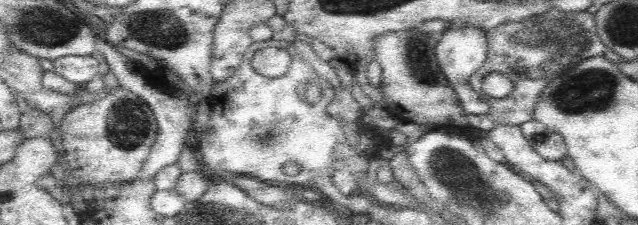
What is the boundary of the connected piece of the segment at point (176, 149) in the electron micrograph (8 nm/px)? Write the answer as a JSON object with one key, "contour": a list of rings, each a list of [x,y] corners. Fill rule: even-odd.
{"contour":[[[100,34],[95,40],[95,50],[104,55],[105,62],[108,63],[109,71],[112,72],[120,87],[130,90],[133,94],[140,96],[144,99],[152,112],[154,113],[155,119],[158,123],[158,136],[156,142],[152,144],[150,149],[150,154],[148,158],[144,161],[140,172],[138,172],[138,179],[149,179],[154,178],[164,166],[170,166],[177,162],[180,152],[185,148],[185,139],[187,136],[191,135],[193,122],[195,116],[197,115],[196,104],[192,106],[192,103],[188,101],[188,98],[183,98],[182,96],[174,96],[173,93],[162,91],[160,87],[153,86],[148,81],[144,79],[144,76],[138,71],[131,71],[126,64],[126,57],[116,51],[116,48],[113,47],[108,41],[102,40],[104,36]]]}

